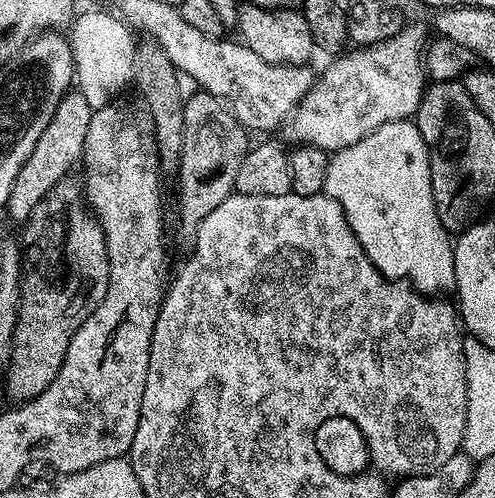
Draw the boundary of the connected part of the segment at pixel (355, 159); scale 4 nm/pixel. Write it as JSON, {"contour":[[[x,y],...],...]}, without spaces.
{"contour":[[[415,120],[387,121],[350,147],[331,154],[326,167],[324,196],[334,199],[346,215],[350,231],[358,239],[370,264],[385,279],[403,279],[421,295],[444,295],[456,284],[454,241],[442,227],[434,207],[428,148]]]}

